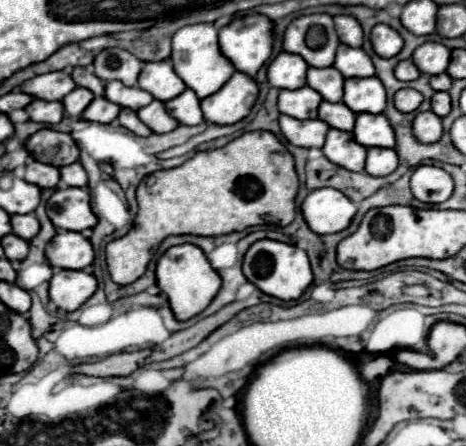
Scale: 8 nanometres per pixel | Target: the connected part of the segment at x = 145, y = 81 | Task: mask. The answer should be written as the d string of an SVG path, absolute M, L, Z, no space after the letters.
M169 59L159 63L143 63L137 87L149 91L155 99L161 101L169 101L187 89L185 83L175 75Z

